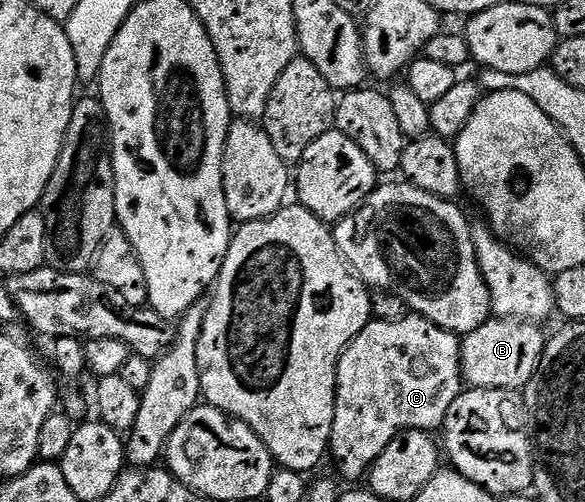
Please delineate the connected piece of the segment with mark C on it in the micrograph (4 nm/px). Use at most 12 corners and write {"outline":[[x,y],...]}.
{"outline":[[372,320],[338,361],[329,457],[354,484],[464,389],[459,335]]}

